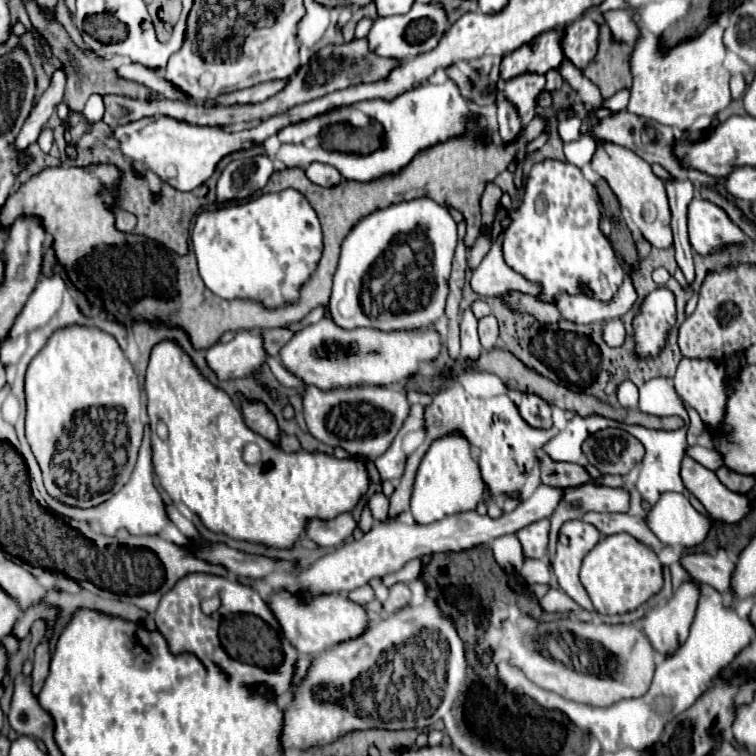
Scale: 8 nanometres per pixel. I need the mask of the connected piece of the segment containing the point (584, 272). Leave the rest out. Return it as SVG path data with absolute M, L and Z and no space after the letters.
M544 159L534 163L526 177L524 197L518 207L508 209L508 217L510 225L504 229L502 241L504 261L524 279L540 285L540 295L536 297L538 301L556 305L556 297L560 293L586 295L584 291L590 291L598 301L610 301L618 293L624 281L626 263L616 255L610 241L600 233L598 225L602 219L602 203L598 191L576 165L558 159Z

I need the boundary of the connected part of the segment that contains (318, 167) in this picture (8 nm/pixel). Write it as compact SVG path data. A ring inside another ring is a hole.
M310 163L306 169L306 177L322 187L328 185L336 185L340 183L340 173L336 169L332 169L332 165L324 165L324 163Z

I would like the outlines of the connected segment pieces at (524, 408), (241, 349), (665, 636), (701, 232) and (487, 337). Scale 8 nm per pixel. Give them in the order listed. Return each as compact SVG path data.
M528 393L522 395L520 415L530 427L536 427L536 429L550 429L552 427L550 405L538 395L528 395Z
M238 331L230 343L216 343L206 351L206 361L220 379L238 379L266 361L260 331Z
M692 579L684 581L672 599L666 605L652 611L652 615L644 617L642 631L652 641L656 651L672 653L676 645L682 645L688 637L688 629L694 621L696 609L700 601L700 585Z
M694 195L688 205L688 239L696 253L710 253L726 243L742 243L744 233L714 203Z
M486 315L478 321L478 333L480 333L480 343L488 351L498 345L498 323L494 315Z

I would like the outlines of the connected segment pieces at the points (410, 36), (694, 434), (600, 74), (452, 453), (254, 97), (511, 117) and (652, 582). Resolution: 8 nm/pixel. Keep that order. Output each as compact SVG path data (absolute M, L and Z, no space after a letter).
M414 3L412 9L406 15L394 15L394 17L378 17L368 33L368 45L372 51L376 51L380 57L396 57L396 59L414 59L422 53L432 51L442 35L448 29L448 11L442 3Z
M686 407L686 413L690 417L690 423L688 423L688 445L696 445L700 433L702 433L702 419L692 407Z
M600 25L598 53L592 59L592 63L584 69L584 73L592 83L600 87L600 93L604 99L632 85L630 67L628 67L630 51L632 51L632 45L616 41L612 37L610 27Z
M452 431L452 433L432 441L430 449L426 451L426 455L418 467L412 503L410 503L416 523L428 525L428 523L440 521L448 515L476 509L478 501L484 497L486 485L482 481L478 463L472 459L470 449L472 447L468 443L468 439L460 431Z
M278 79L278 81L266 81L266 83L260 83L260 85L254 85L254 87L248 87L248 89L242 89L242 91L236 91L236 93L230 93L226 97L220 97L216 99L218 103L262 103L266 99L270 99L272 95L276 95L278 91L282 91L286 87L288 79Z
M504 95L498 97L498 123L500 123L500 139L504 143L514 141L522 129L522 119L516 107Z
M628 533L608 535L602 537L598 545L584 557L580 581L598 613L628 613L646 603L662 589L662 563L658 561L654 551L650 551Z

